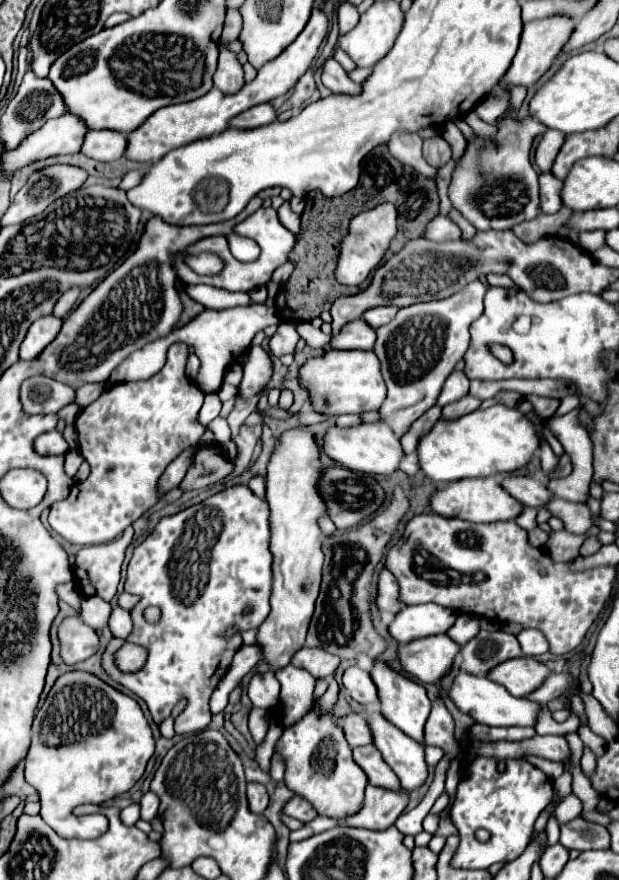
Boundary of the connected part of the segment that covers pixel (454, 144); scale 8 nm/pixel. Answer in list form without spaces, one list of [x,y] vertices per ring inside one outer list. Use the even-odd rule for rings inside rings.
[[[445,123],[445,125],[441,127],[441,137],[451,145],[453,159],[459,161],[461,155],[465,153],[465,137],[463,137],[463,133],[457,129],[455,123]]]

